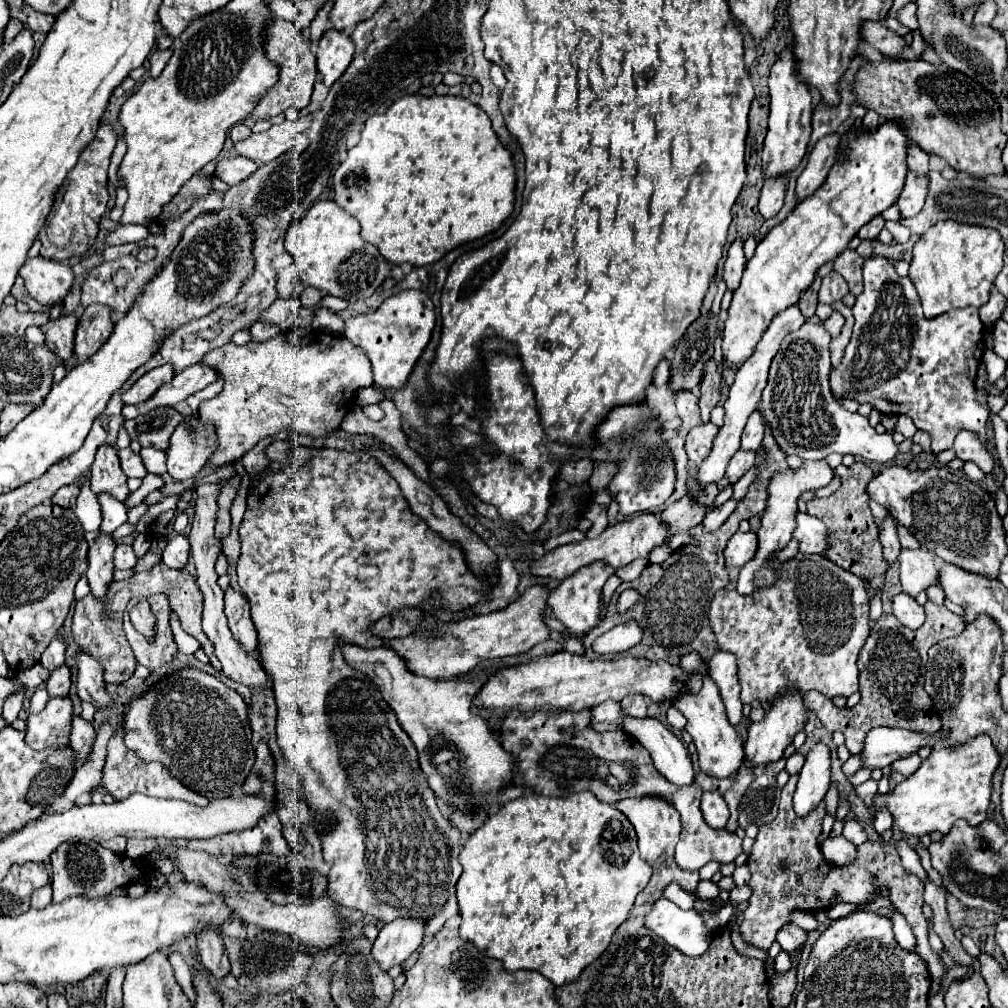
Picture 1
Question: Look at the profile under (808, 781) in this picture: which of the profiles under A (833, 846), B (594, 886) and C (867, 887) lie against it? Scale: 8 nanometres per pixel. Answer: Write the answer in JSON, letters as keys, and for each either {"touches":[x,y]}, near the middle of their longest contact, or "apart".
{"A":"apart","B":"apart","C":{"touches":[792,802]}}

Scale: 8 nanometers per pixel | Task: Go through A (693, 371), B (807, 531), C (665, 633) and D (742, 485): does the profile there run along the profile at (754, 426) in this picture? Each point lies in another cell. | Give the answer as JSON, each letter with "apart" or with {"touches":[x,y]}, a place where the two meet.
{"A":"apart","B":"apart","C":{"touches":[763,433]},"D":"apart"}

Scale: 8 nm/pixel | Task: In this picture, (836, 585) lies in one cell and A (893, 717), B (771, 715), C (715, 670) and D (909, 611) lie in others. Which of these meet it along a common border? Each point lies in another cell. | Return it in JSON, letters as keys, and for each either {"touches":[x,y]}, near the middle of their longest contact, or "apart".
{"A":{"touches":[858,657]},"B":{"touches":[779,694]},"C":{"touches":[737,671]},"D":"apart"}

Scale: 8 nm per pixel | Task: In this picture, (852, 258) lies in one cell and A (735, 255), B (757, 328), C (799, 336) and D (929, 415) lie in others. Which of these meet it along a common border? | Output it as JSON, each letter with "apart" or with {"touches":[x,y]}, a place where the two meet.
{"A":"apart","B":{"touches":[840,253]},"C":"apart","D":{"touches":[862,278]}}

